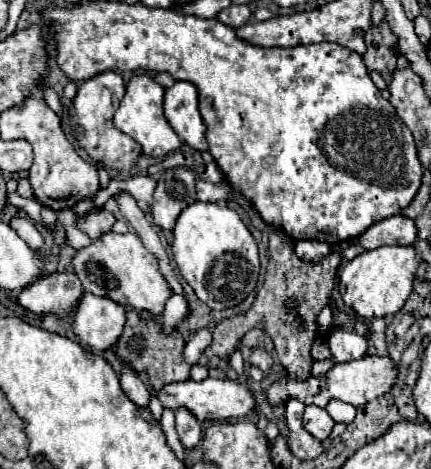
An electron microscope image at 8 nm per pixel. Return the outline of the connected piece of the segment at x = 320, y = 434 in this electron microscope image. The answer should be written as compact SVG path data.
M309 405L305 407L305 415L303 415L303 427L313 435L317 437L319 441L325 441L333 429L335 421L329 417L329 413L321 407L315 407L315 405Z

